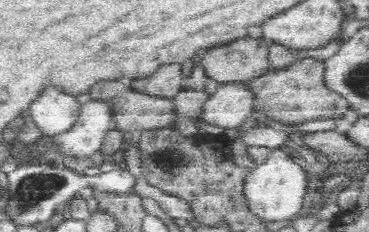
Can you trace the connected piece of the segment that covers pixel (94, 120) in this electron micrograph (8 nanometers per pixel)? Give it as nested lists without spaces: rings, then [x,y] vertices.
[[[92,98],[80,107],[78,121],[70,131],[53,139],[57,157],[63,155],[79,158],[92,157],[103,144],[108,131],[115,127],[115,109],[109,99]]]

